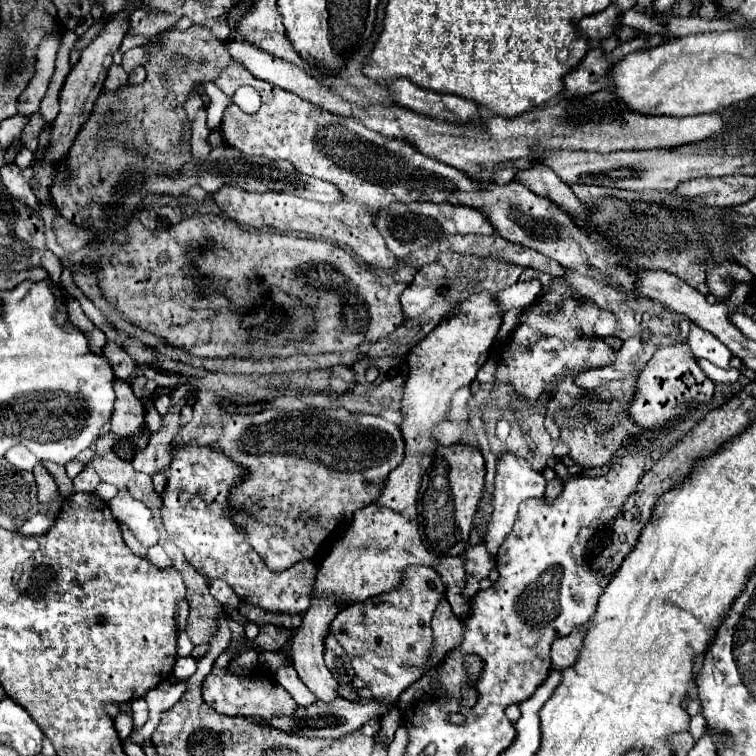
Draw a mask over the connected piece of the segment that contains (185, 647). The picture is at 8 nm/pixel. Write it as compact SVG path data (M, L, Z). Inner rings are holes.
M179 632L177 638L177 655L180 657L187 657L191 655L194 645L189 640L186 632Z

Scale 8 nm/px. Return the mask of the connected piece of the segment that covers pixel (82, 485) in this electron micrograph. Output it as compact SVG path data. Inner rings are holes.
M85 468L77 478L73 478L75 492L93 492L95 486L99 484L99 476L93 468Z

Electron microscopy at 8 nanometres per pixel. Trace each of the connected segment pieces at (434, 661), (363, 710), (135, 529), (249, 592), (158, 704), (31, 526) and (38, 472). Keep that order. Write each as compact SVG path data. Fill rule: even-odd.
M445 596L439 600L439 606L437 606L433 622L431 622L431 628L433 628L435 644L431 648L431 656L425 664L425 672L429 668L435 668L443 660L443 656L449 650L457 648L457 642L461 642L461 632L463 632L461 620L453 614L453 610L451 610Z
M337 698L337 700L331 700L331 702L323 702L323 700L317 700L313 702L311 706L297 706L293 714L289 716L273 716L273 718L259 718L259 716L251 716L249 720L253 720L255 724L261 724L261 726L271 726L271 728L277 728L277 730L283 730L283 732L289 732L289 734L297 734L297 736L307 736L307 738L337 738L337 736L343 736L343 734L349 734L357 728L361 728L365 722L369 722L373 716L383 716L383 712L387 712L389 706L383 706L383 704L377 704L377 702L351 702L351 700L345 700L345 698Z
M117 492L117 496L109 502L109 508L115 520L119 524L125 524L145 548L159 542L155 516L149 512L149 508L145 508L145 504L137 502L127 492Z
M181 446L173 452L171 476L161 504L161 520L169 538L183 550L195 570L207 578L225 580L235 594L269 612L303 614L311 604L315 584L315 562L301 560L289 570L271 572L265 562L249 548L245 538L231 524L229 492L237 484L243 468L233 464L219 448Z
M161 682L159 686L155 686L153 690L149 690L143 698L145 702L149 704L149 720L143 728L139 728L137 732L131 734L131 738L137 742L137 744L143 744L145 738L149 738L155 730L155 726L159 724L159 716L163 710L171 708L179 698L181 698L181 692L183 692L185 684L183 682L177 682L177 684L169 684L169 682Z
M38 513L31 520L27 520L17 532L25 536L43 534L52 526L53 522L51 519Z
M37 464L37 468L33 468L33 474L35 474L35 482L37 482L37 488L39 488L39 500L43 504L47 504L53 496L57 496L57 484L55 480L51 478L51 474L45 470L43 464Z

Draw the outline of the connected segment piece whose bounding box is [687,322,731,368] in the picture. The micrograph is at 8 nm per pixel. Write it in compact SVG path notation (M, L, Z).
M691 322L691 330L689 330L689 338L687 338L691 350L695 356L705 358L709 362L713 362L719 368L729 368L729 360L731 360L731 352L729 348L717 340L711 332L699 328L697 324Z

